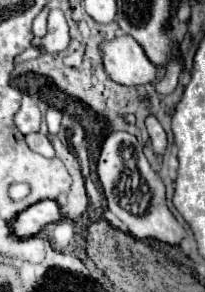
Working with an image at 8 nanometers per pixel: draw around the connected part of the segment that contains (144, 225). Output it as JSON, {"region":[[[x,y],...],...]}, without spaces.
{"region":[[[112,131],[104,141],[98,159],[98,177],[108,201],[108,209],[128,227],[128,233],[140,241],[156,239],[168,245],[178,245],[186,237],[186,229],[166,207],[166,189],[142,153],[138,139],[126,131]]]}

